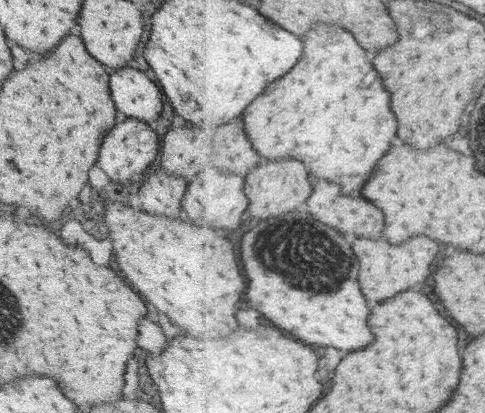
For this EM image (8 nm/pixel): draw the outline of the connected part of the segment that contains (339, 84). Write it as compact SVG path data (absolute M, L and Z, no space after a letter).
M320 24L316 30L312 30L312 36L306 38L306 58L302 58L300 66L286 78L274 82L274 86L270 86L270 90L266 90L266 94L258 97L258 102L246 110L246 130L256 150L260 150L260 154L266 158L294 158L304 160L308 166L318 166L320 172L314 174L320 174L324 180L340 182L344 186L344 194L348 196L372 178L372 172L380 160L390 152L394 138L398 136L398 116L392 112L392 92L384 88L380 72L374 68L370 54L362 48L356 36L340 26Z

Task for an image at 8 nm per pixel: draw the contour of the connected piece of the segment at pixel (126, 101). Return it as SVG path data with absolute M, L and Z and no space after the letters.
M123 66L110 74L110 90L118 112L149 123L162 112L162 92L140 70Z

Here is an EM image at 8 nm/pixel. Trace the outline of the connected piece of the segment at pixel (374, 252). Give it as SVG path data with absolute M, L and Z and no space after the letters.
M387 236L360 238L354 241L352 248L356 256L360 256L362 292L368 300L375 302L394 298L398 292L406 292L406 290L416 288L418 284L424 284L432 276L430 266L434 268L438 254L440 254L440 244L436 240L430 240L428 236L412 238L412 242L406 242L402 246L391 245Z

